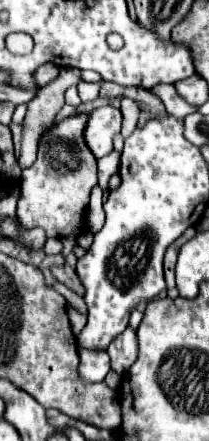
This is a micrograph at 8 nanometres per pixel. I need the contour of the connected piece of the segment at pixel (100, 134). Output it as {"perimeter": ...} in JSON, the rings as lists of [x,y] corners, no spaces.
{"perimeter":[[[102,106],[88,114],[86,120],[86,146],[96,158],[102,158],[112,152],[112,136],[120,132],[122,114],[118,108]]]}

